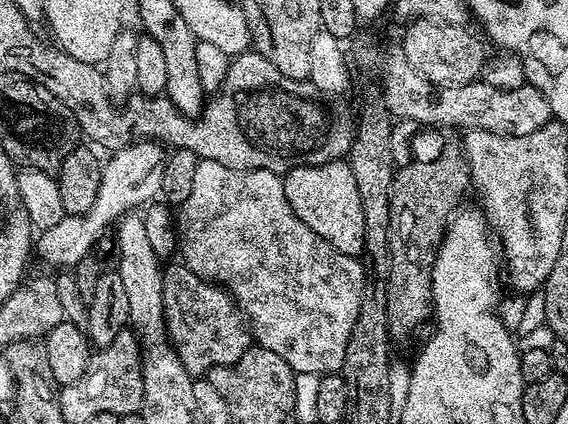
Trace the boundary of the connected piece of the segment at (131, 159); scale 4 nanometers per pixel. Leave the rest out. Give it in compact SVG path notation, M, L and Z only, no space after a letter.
M137 141L113 152L101 166L98 197L90 209L84 214L65 215L53 228L39 232L34 241L35 256L62 269L75 267L82 257L91 254L94 243L109 226L110 229L124 215L151 204L155 200L152 198L160 195L165 158L165 148L155 141Z

